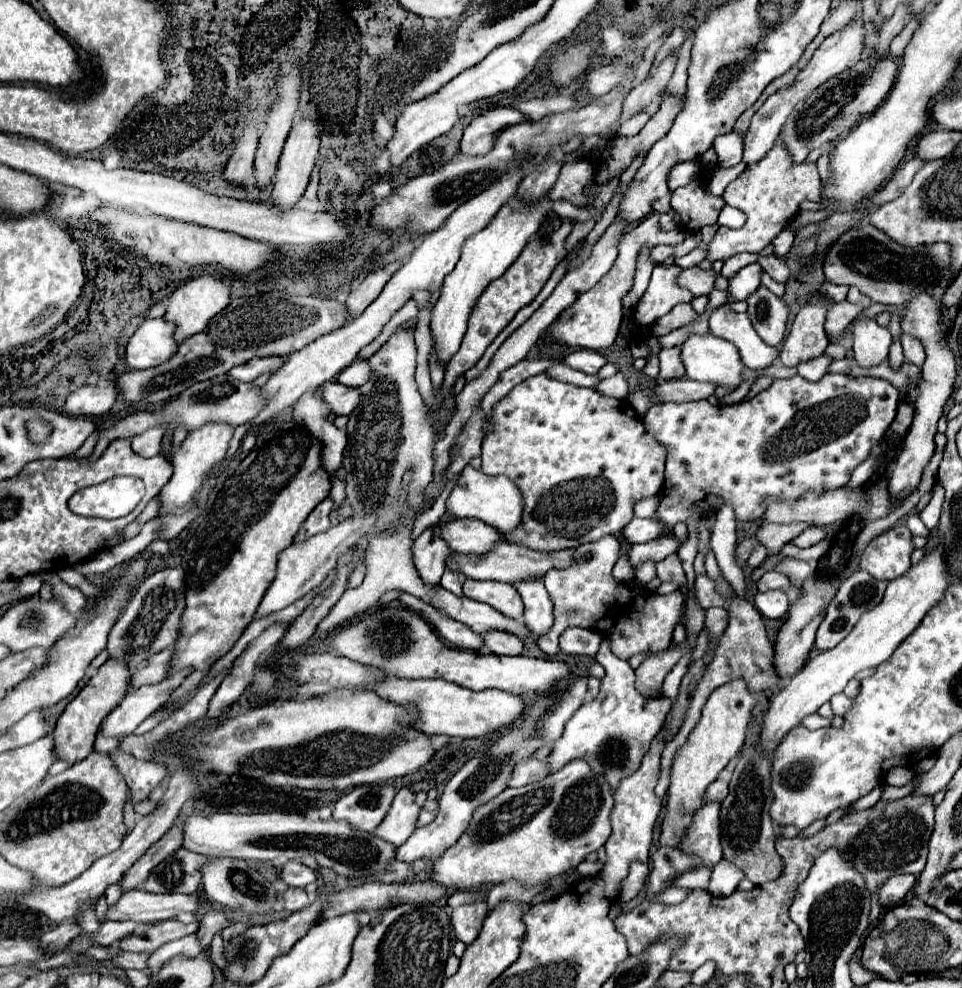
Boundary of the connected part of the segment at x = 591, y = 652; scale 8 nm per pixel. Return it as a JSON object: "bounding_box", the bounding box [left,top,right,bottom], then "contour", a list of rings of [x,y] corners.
{"bounding_box":[560,628,602,656],"contour":[[[568,628],[560,636],[560,650],[564,654],[578,654],[578,656],[596,656],[602,636],[594,630],[582,628]]]}

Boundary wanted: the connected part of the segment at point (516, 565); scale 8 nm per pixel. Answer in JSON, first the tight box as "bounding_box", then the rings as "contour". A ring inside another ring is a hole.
{"bounding_box":[446,540,574,584],"contour":[[[502,540],[502,542],[498,542],[498,546],[494,546],[494,550],[490,550],[490,554],[482,554],[482,558],[474,558],[474,554],[450,554],[446,558],[446,568],[464,572],[464,574],[468,574],[468,578],[474,578],[474,580],[498,580],[498,582],[514,584],[516,580],[544,576],[546,570],[550,570],[550,568],[568,566],[572,560],[572,554],[574,554],[574,550],[558,550],[554,554],[546,554],[546,552],[526,550],[518,544],[510,544],[510,542]]]}

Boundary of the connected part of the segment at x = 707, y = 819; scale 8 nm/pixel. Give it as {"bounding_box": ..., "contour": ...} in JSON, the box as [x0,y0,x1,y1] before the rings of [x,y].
{"bounding_box":[680,802,722,866],"contour":[[[720,802],[704,804],[702,810],[698,810],[694,816],[688,836],[680,844],[682,852],[698,854],[704,860],[704,866],[714,866],[722,858],[718,814],[720,814]]]}

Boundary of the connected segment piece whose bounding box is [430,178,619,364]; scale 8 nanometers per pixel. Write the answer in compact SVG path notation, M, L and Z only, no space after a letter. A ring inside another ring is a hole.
M614 178L599 186L593 207L587 208L575 207L564 200L550 201L546 198L542 198L542 202L538 202L538 206L518 206L518 198L510 198L510 202L506 202L506 206L502 206L502 210L498 210L498 214L490 220L490 224L486 228L482 228L478 234L472 234L464 242L460 260L458 260L456 268L446 276L440 298L436 302L436 306L432 308L430 328L432 328L432 336L436 340L436 358L446 364L450 360L450 356L454 356L458 352L462 336L466 332L466 320L468 320L478 296L484 292L484 288L490 284L490 280L500 278L506 272L506 268L518 258L518 254L522 252L526 242L538 232L538 226L542 226L542 218L546 218L546 214L555 212L560 217L571 218L575 222L591 220L601 214L605 205L611 200L618 184L619 178Z

